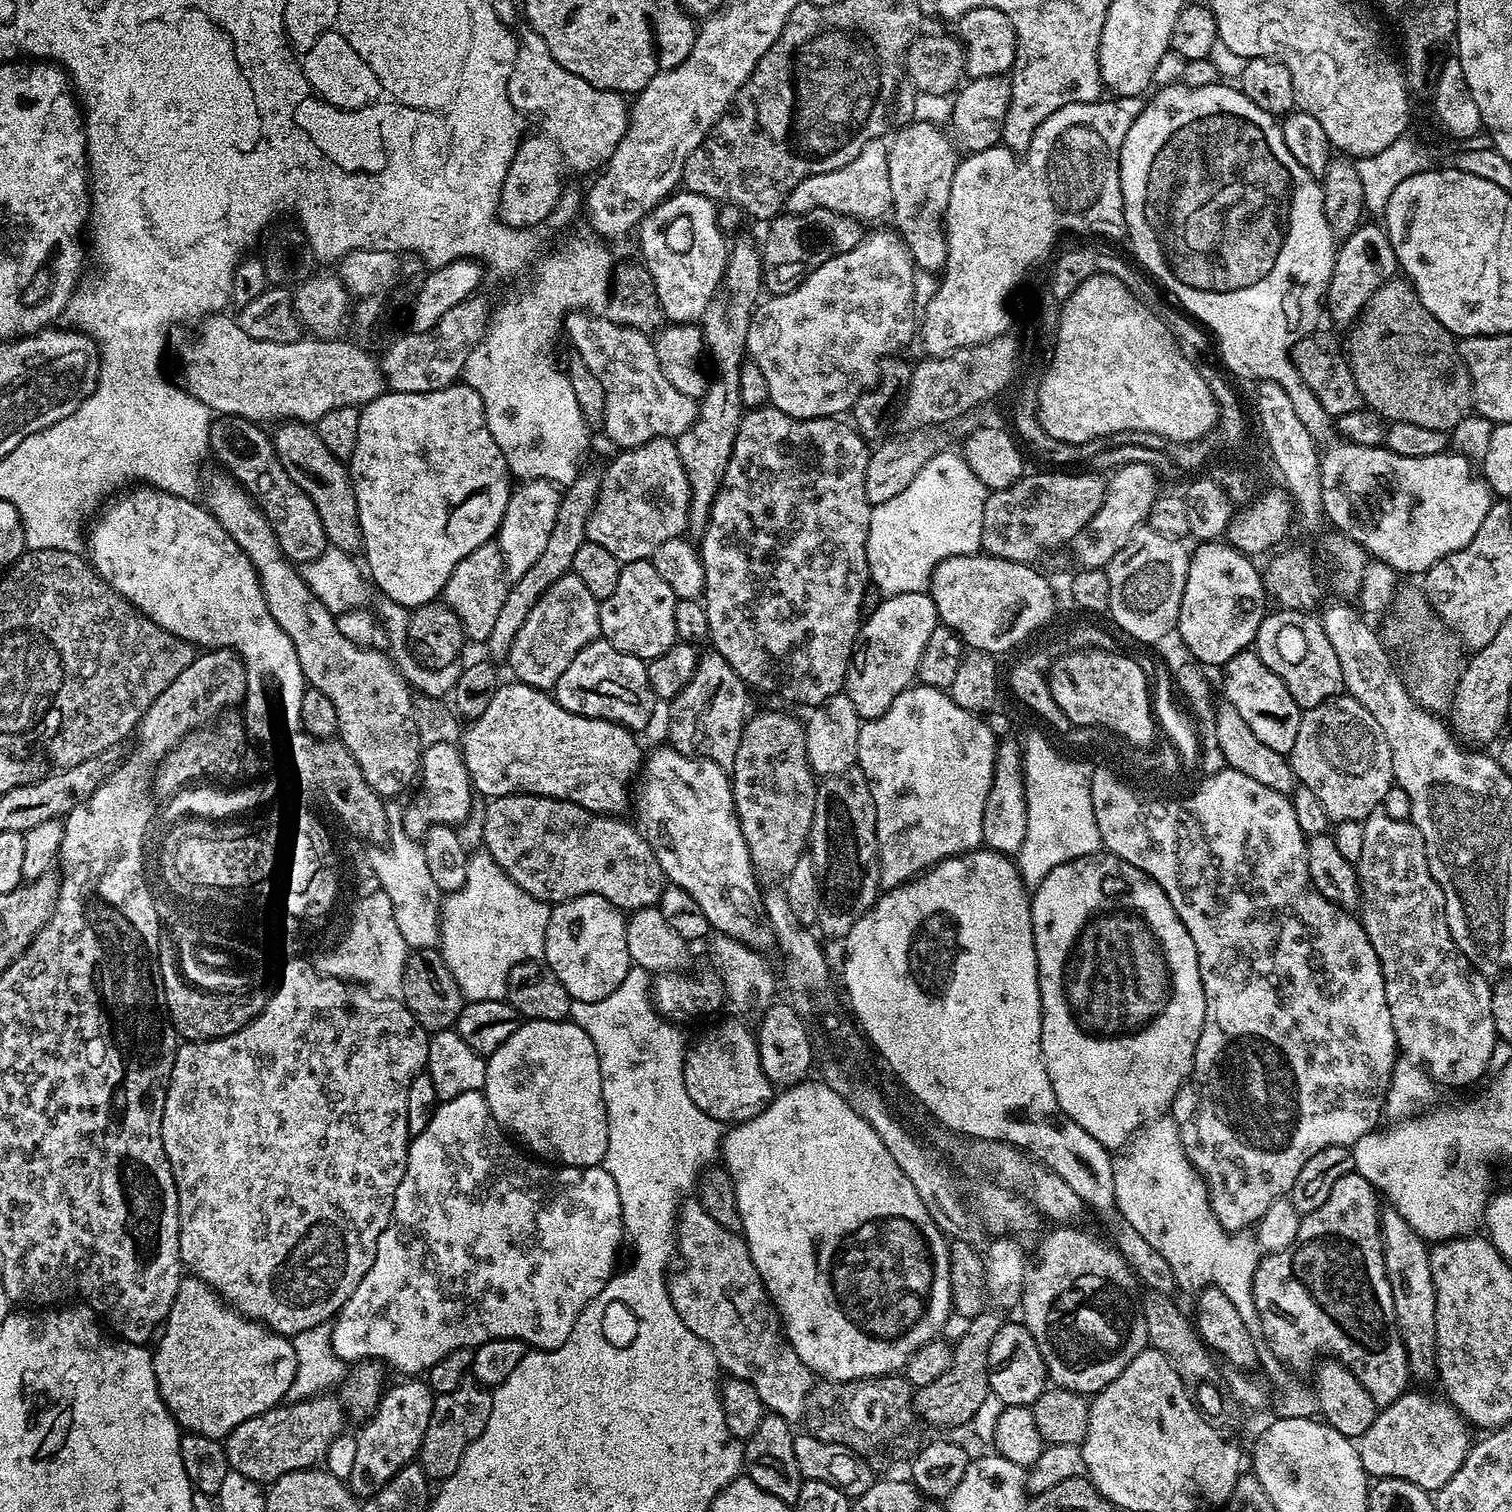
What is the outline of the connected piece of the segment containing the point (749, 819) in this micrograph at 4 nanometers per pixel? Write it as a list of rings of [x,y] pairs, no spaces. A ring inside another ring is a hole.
[[[760,712],[756,717],[749,719],[744,725],[744,733],[740,739],[740,745],[738,746],[738,754],[734,754],[734,766],[730,770],[730,779],[732,781],[732,801],[736,804],[736,817],[740,820],[740,829],[742,834],[746,838],[746,846],[750,850],[750,858],[752,859],[752,869],[756,871],[757,881],[764,882],[764,880],[772,880],[768,882],[776,882],[779,878],[787,878],[790,874],[790,870],[794,870],[794,862],[798,862],[800,856],[805,855],[806,847],[809,845],[810,837],[812,835],[812,819],[814,818],[814,802],[816,801],[816,785],[818,783],[817,777],[814,775],[810,762],[808,761],[808,755],[806,754],[806,734],[804,733],[804,724],[801,721],[796,721],[794,717],[787,716],[784,712]]]

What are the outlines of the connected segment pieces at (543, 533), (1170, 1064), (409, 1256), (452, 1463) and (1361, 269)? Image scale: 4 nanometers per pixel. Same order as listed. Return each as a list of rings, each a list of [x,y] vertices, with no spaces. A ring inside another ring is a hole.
[[[529,480],[519,487],[508,497],[498,533],[500,553],[504,556],[504,570],[509,581],[522,578],[522,574],[526,574],[526,570],[530,570],[530,566],[534,566],[535,560],[542,554],[550,538],[550,530],[554,530],[562,495],[561,489],[551,480]]]
[[[1101,850],[1101,851],[1098,851],[1098,852],[1096,852],[1096,853],[1095,853],[1095,854],[1094,854],[1094,855],[1093,855],[1093,856],[1083,856],[1083,857],[1082,857],[1082,858],[1078,858],[1078,859],[1077,859],[1077,860],[1071,860],[1071,861],[1070,861],[1070,862],[1066,862],[1066,863],[1065,863],[1065,864],[1063,864],[1063,865],[1062,865],[1062,866],[1058,866],[1058,867],[1056,867],[1056,868],[1055,868],[1055,870],[1050,870],[1050,874],[1046,874],[1046,878],[1042,878],[1042,882],[1041,882],[1041,883],[1040,883],[1040,885],[1038,885],[1038,887],[1036,887],[1036,888],[1035,888],[1035,889],[1034,889],[1034,891],[1033,891],[1033,892],[1032,892],[1032,893],[1031,893],[1031,896],[1030,896],[1030,903],[1031,903],[1031,905],[1032,905],[1032,933],[1033,933],[1033,934],[1034,934],[1034,946],[1035,946],[1035,947],[1036,947],[1036,965],[1037,965],[1037,966],[1038,966],[1038,978],[1039,978],[1039,979],[1040,979],[1040,1012],[1041,1012],[1041,1014],[1042,1014],[1042,1038],[1041,1038],[1041,1039],[1040,1039],[1040,1041],[1041,1041],[1041,1042],[1042,1042],[1042,1054],[1043,1054],[1043,1055],[1044,1055],[1044,1065],[1045,1065],[1045,1066],[1046,1066],[1046,1074],[1047,1074],[1047,1075],[1048,1075],[1048,1077],[1049,1077],[1049,1078],[1050,1078],[1050,1086],[1051,1086],[1051,1087],[1052,1087],[1052,1089],[1053,1089],[1053,1090],[1054,1090],[1054,1098],[1058,1098],[1058,1106],[1059,1106],[1059,1107],[1060,1107],[1060,1110],[1061,1110],[1061,1112],[1063,1112],[1063,1113],[1064,1113],[1064,1115],[1065,1115],[1065,1116],[1067,1116],[1067,1117],[1068,1117],[1068,1119],[1069,1119],[1069,1120],[1072,1120],[1072,1121],[1073,1121],[1073,1122],[1074,1122],[1074,1123],[1076,1123],[1076,1124],[1077,1124],[1077,1125],[1078,1125],[1078,1126],[1082,1126],[1082,1130],[1087,1130],[1087,1128],[1094,1128],[1094,1132],[1091,1132],[1091,1134],[1090,1134],[1090,1138],[1094,1138],[1094,1139],[1095,1139],[1095,1140],[1096,1140],[1096,1139],[1097,1139],[1097,1138],[1099,1138],[1099,1137],[1100,1137],[1100,1136],[1110,1136],[1110,1150],[1120,1150],[1120,1149],[1123,1149],[1123,1148],[1124,1148],[1124,1147],[1125,1147],[1125,1145],[1127,1145],[1127,1144],[1128,1144],[1128,1143],[1129,1143],[1129,1140],[1130,1140],[1130,1138],[1131,1138],[1131,1137],[1133,1137],[1133,1136],[1135,1136],[1135,1135],[1136,1135],[1136,1133],[1137,1133],[1137,1132],[1139,1132],[1139,1131],[1140,1131],[1140,1129],[1141,1129],[1141,1128],[1143,1128],[1143,1127],[1144,1127],[1144,1125],[1145,1125],[1145,1124],[1147,1124],[1147,1123],[1148,1123],[1148,1121],[1149,1121],[1149,1120],[1158,1120],[1158,1119],[1160,1119],[1160,1117],[1161,1117],[1161,1116],[1163,1116],[1163,1115],[1165,1115],[1165,1113],[1167,1113],[1167,1112],[1168,1112],[1168,1111],[1169,1111],[1169,1109],[1171,1109],[1171,1106],[1172,1106],[1172,1103],[1173,1103],[1173,1102],[1175,1102],[1175,1100],[1176,1100],[1176,1095],[1178,1095],[1178,1093],[1179,1093],[1179,1092],[1180,1092],[1180,1087],[1182,1087],[1182,1085],[1184,1085],[1184,1082],[1185,1082],[1185,1080],[1187,1080],[1187,1078],[1188,1078],[1188,1075],[1190,1075],[1190,1074],[1191,1074],[1191,1073],[1192,1073],[1192,1063],[1193,1063],[1193,1062],[1194,1062],[1194,1054],[1195,1054],[1195,1053],[1196,1053],[1196,1047],[1197,1047],[1197,1046],[1198,1046],[1198,1038],[1199,1038],[1199,1037],[1200,1037],[1200,1035],[1201,1035],[1201,1034],[1202,1034],[1202,1026],[1203,1026],[1203,1025],[1204,1025],[1204,1015],[1205,1015],[1205,1014],[1206,1014],[1206,998],[1205,998],[1205,997],[1204,997],[1204,991],[1203,991],[1203,990],[1202,990],[1202,978],[1201,978],[1201,977],[1200,977],[1200,971],[1199,971],[1199,970],[1198,970],[1198,954],[1197,954],[1197,953],[1196,953],[1196,951],[1195,951],[1195,950],[1194,950],[1194,942],[1193,942],[1193,941],[1192,941],[1192,939],[1191,939],[1191,938],[1190,938],[1190,934],[1189,934],[1189,933],[1188,933],[1188,931],[1187,931],[1187,930],[1186,930],[1186,926],[1185,926],[1185,925],[1184,925],[1184,923],[1183,923],[1183,922],[1181,922],[1181,921],[1180,921],[1180,919],[1179,919],[1179,918],[1178,918],[1178,914],[1177,914],[1177,913],[1176,913],[1176,911],[1175,911],[1175,910],[1174,910],[1174,906],[1173,906],[1173,905],[1172,905],[1172,903],[1171,903],[1171,902],[1170,902],[1170,901],[1168,901],[1168,899],[1167,899],[1167,898],[1166,898],[1166,894],[1165,894],[1165,893],[1164,893],[1164,891],[1162,891],[1162,889],[1160,889],[1160,885],[1158,885],[1158,884],[1155,884],[1155,883],[1154,883],[1154,882],[1153,882],[1153,881],[1152,881],[1152,880],[1151,880],[1151,878],[1150,878],[1150,877],[1148,877],[1148,875],[1146,875],[1146,873],[1144,873],[1144,872],[1143,872],[1143,871],[1142,871],[1142,870],[1138,870],[1138,869],[1137,869],[1137,868],[1135,868],[1135,867],[1134,867],[1134,866],[1130,866],[1130,862],[1126,862],[1126,861],[1125,861],[1125,860],[1119,860],[1119,859],[1118,859],[1118,857],[1117,857],[1117,856],[1113,856],[1113,855],[1112,855],[1112,853],[1111,853],[1111,852],[1109,852],[1109,851],[1107,851],[1107,850]],[[1116,1012],[1164,1012],[1164,1016],[1160,1016],[1160,1020],[1156,1020],[1156,1024],[1152,1024],[1152,1028],[1148,1028],[1148,1032],[1144,1032],[1144,1036],[1136,1036],[1136,1026],[1130,1026],[1130,1024],[1122,1024],[1122,1022],[1124,1022],[1124,1020],[1120,1020],[1120,1022],[1118,1022],[1118,1020],[1116,1020]]]
[[[483,1091],[458,1094],[458,1098],[443,1101],[437,1107],[434,1118],[430,1118],[430,1126],[426,1126],[422,1134],[411,1137],[406,1174],[396,1188],[392,1220],[388,1224],[388,1229],[382,1234],[382,1238],[378,1238],[374,1266],[370,1266],[366,1278],[358,1282],[354,1294],[350,1294],[350,1298],[340,1309],[332,1324],[332,1349],[339,1360],[364,1362],[369,1358],[375,1358],[389,1369],[392,1367],[400,1372],[408,1372],[404,1374],[424,1374],[430,1366],[434,1366],[434,1362],[438,1362],[438,1358],[446,1358],[450,1350],[459,1348],[474,1350],[479,1344],[498,1338],[523,1340],[525,1344],[536,1350],[557,1348],[567,1342],[574,1330],[574,1322],[578,1322],[582,1310],[586,1310],[589,1302],[598,1298],[598,1294],[602,1294],[606,1282],[610,1282],[610,1278],[618,1268],[616,1255],[620,1252],[620,1243],[625,1243],[626,1240],[618,1186],[614,1186],[614,1178],[610,1178],[610,1174],[602,1166],[547,1168],[544,1165],[547,1163],[531,1155],[523,1156],[515,1146],[517,1147],[490,1114]]]
[[[475,1382],[462,1383],[458,1390],[450,1390],[450,1394],[433,1399],[430,1426],[426,1426],[418,1457],[429,1481],[442,1482],[456,1473],[468,1447],[482,1434],[491,1409],[492,1392]]]
[[[1379,223],[1376,224],[1361,224],[1358,230],[1354,230],[1354,234],[1350,234],[1350,238],[1339,241],[1336,249],[1336,265],[1332,268],[1326,293],[1326,316],[1341,330],[1355,324],[1370,298],[1398,272],[1396,255],[1390,246],[1387,231]]]

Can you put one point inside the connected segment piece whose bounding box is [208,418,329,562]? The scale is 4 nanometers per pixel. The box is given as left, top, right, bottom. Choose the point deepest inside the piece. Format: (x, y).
(244, 451)

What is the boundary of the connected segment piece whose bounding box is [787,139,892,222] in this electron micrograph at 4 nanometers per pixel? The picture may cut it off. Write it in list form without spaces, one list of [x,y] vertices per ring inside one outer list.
[[[883,139],[871,140],[846,162],[846,166],[838,166],[838,170],[830,170],[826,174],[814,174],[789,194],[792,206],[789,213],[806,214],[810,210],[825,208],[843,216],[855,216],[861,222],[876,220],[879,216],[892,212],[892,191],[890,190],[890,166],[888,165],[889,145]]]

